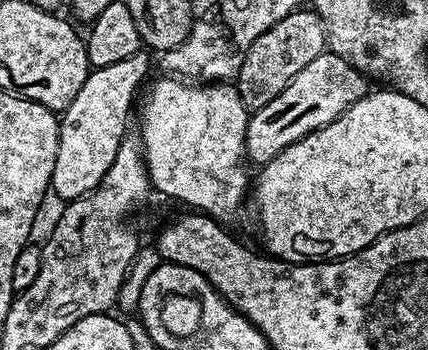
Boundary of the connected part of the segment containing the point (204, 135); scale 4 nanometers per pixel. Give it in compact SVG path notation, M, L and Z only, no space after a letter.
M161 78L161 79L162 80L156 81L155 84L152 85L151 88L147 90L146 97L144 97L145 96L145 92L144 92L144 95L141 97L141 100L140 100L140 108L141 108L141 104L142 104L142 132L140 131L140 147L141 147L145 162L146 162L146 169L148 170L148 174L150 175L150 183L152 185L153 191L155 193L163 192L164 195L171 196L172 199L179 200L179 202L182 204L187 204L187 206L190 207L187 209L197 210L199 213L205 214L207 216L213 216L214 219L219 222L227 222L226 220L232 219L233 216L237 214L238 207L240 207L242 204L242 199L244 199L245 196L247 199L247 196L248 196L248 180L247 180L247 184L246 184L247 165L244 163L244 153L246 151L246 121L248 119L248 113L247 113L246 107L244 106L244 102L240 98L240 94L238 93L237 87L235 87L235 85L230 82L202 82L202 83L190 82L190 83L186 83L177 78Z

